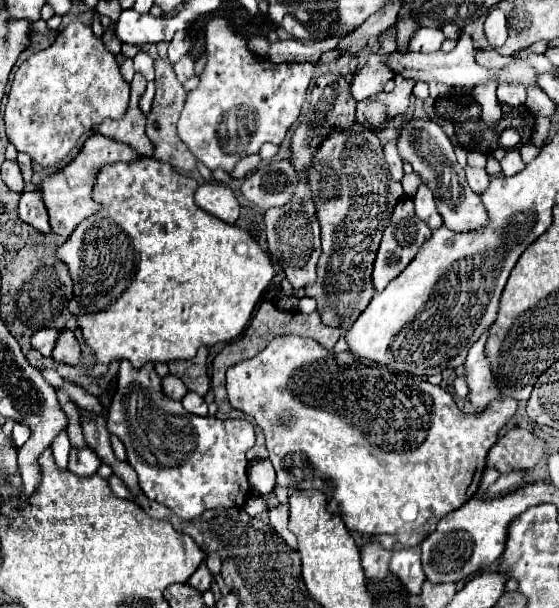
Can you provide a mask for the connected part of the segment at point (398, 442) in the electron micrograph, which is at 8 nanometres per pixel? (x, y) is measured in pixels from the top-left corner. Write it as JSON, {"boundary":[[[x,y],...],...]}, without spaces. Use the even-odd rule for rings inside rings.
{"boundary":[[[278,336],[274,338],[258,356],[246,360],[246,362],[238,362],[232,368],[228,368],[226,372],[226,388],[228,388],[228,400],[234,408],[250,414],[256,424],[264,430],[266,434],[266,446],[270,452],[270,462],[274,464],[276,470],[276,482],[282,486],[288,486],[290,490],[318,490],[324,492],[330,500],[330,510],[340,512],[344,518],[344,524],[350,532],[358,532],[364,536],[378,536],[378,534],[392,534],[402,546],[418,546],[428,534],[432,534],[432,530],[438,526],[438,522],[458,510],[464,502],[468,502],[480,486],[482,480],[482,472],[486,468],[486,454],[488,450],[494,446],[494,442],[498,440],[498,432],[508,424],[508,420],[516,414],[516,406],[518,402],[514,398],[498,398],[494,400],[486,410],[482,412],[474,412],[474,414],[464,414],[452,394],[448,390],[444,390],[442,386],[434,386],[428,380],[422,380],[420,376],[408,376],[408,374],[398,374],[392,370],[386,370],[382,366],[370,364],[370,362],[362,362],[358,360],[350,350],[344,350],[340,354],[330,352],[322,346],[318,346],[318,342],[314,342],[312,338],[304,338],[304,336]]]}

